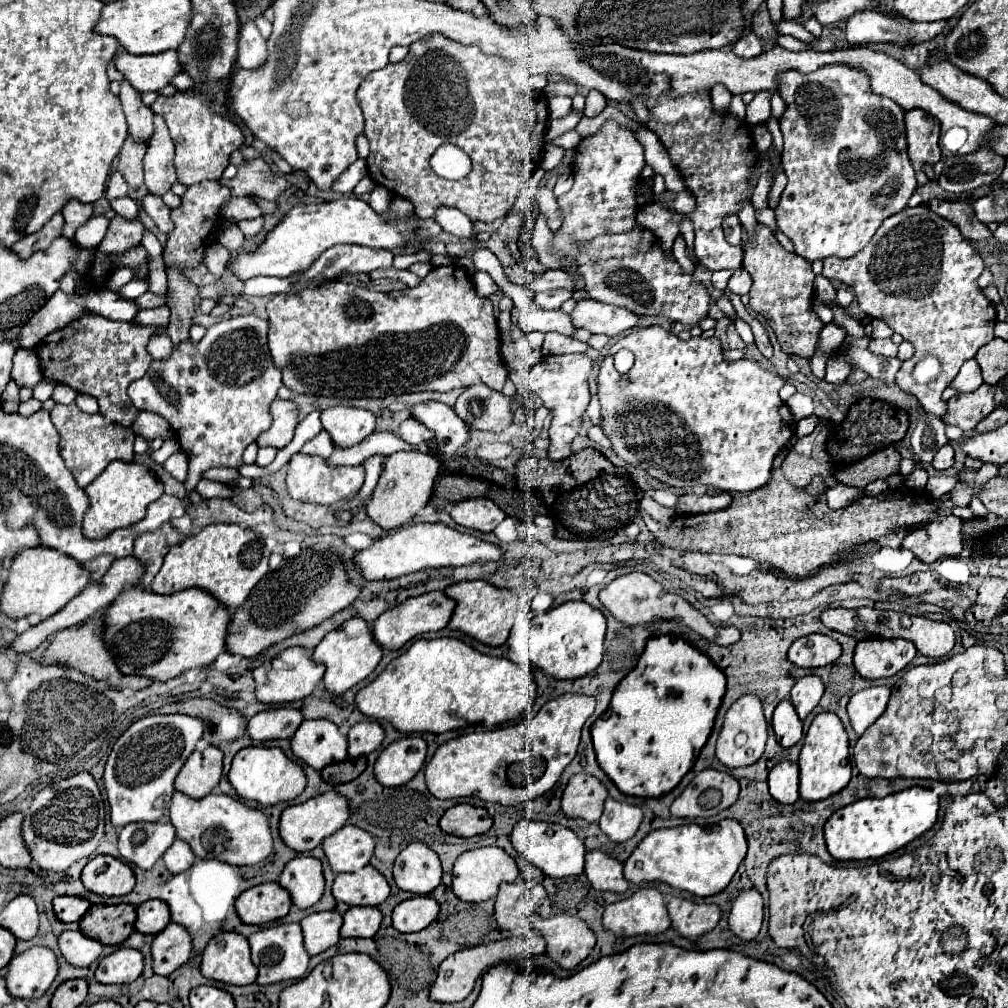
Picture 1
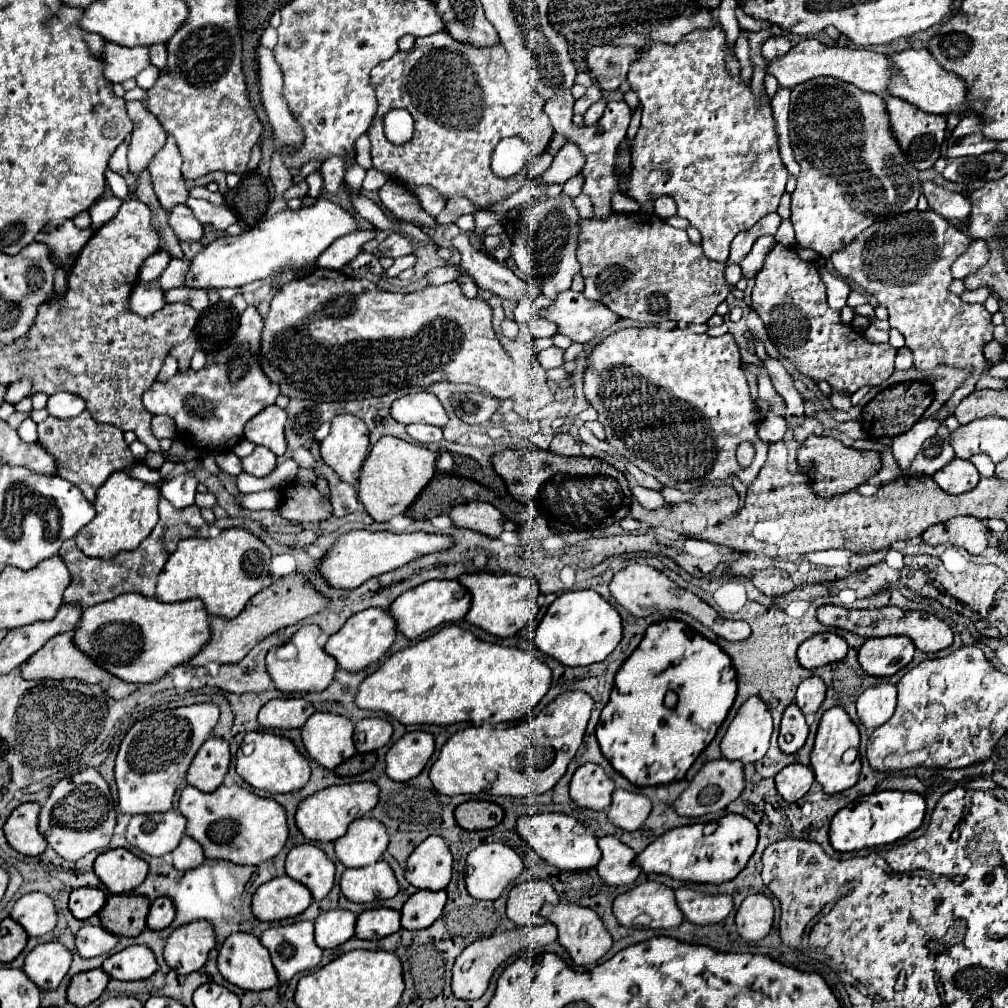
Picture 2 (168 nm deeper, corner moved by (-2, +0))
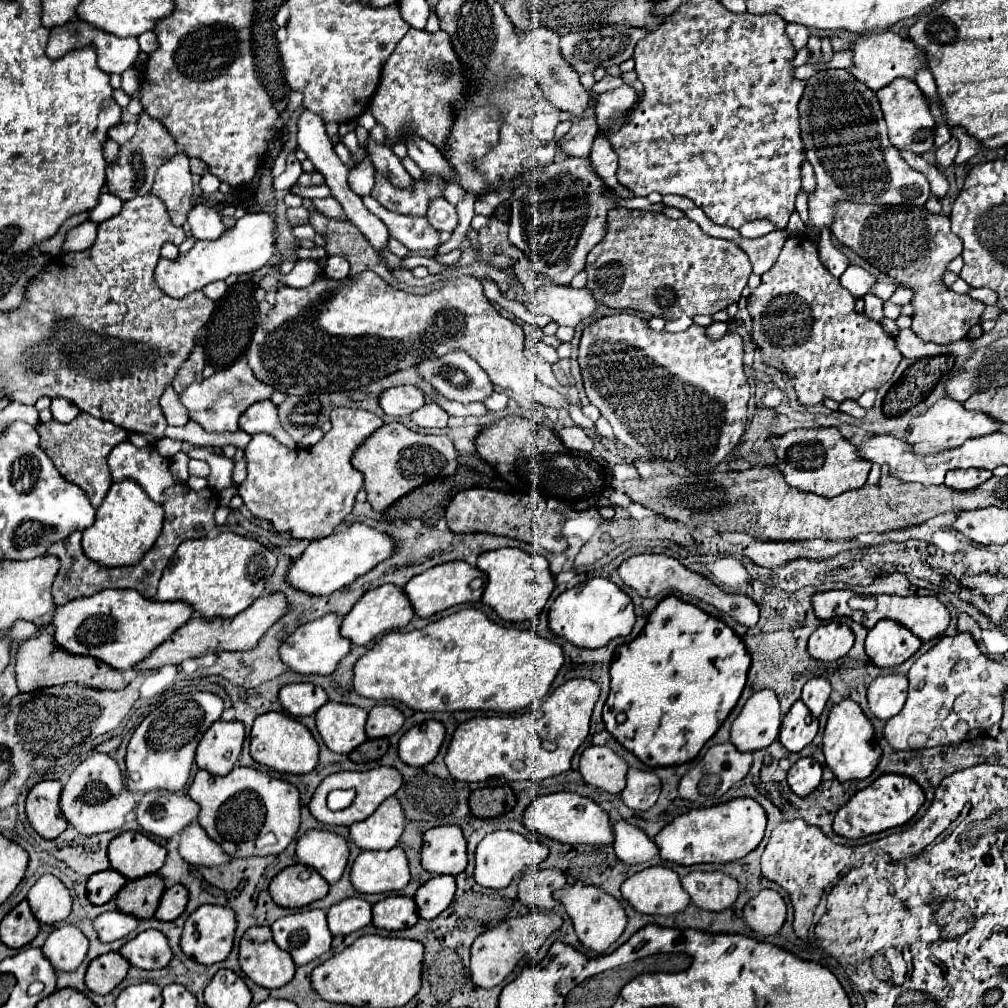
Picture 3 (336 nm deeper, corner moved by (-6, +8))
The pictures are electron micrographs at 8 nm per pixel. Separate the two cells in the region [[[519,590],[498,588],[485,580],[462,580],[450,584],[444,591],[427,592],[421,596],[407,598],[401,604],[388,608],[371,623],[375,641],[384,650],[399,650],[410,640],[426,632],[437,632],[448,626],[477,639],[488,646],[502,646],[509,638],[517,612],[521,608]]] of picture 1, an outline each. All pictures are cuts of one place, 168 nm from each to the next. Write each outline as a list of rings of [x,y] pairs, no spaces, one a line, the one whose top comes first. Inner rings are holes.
[[[477,579],[450,584],[444,592],[456,603],[455,611],[448,624],[450,630],[460,630],[465,635],[471,636],[483,644],[488,644],[488,646],[505,645],[509,632],[517,619],[517,612],[521,608],[522,599],[519,597],[519,590],[498,588],[485,580]]]
[[[441,590],[427,592],[427,594],[422,594],[421,596],[412,596],[412,598],[407,598],[401,604],[388,608],[377,620],[372,622],[372,633],[375,641],[382,646],[382,649],[388,651],[399,650],[407,642],[418,638],[426,632],[437,632],[447,627],[455,607],[455,600],[449,598]]]

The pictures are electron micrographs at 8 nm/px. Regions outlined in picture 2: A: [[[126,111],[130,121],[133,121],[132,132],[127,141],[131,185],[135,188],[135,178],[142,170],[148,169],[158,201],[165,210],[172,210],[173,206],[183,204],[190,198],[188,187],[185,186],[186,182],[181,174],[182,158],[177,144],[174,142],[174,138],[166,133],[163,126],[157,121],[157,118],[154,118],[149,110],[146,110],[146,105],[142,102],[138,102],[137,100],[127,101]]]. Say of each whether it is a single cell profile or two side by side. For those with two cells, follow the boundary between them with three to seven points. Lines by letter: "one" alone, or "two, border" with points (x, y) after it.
A: two, border (168, 135), (162, 146), (152, 156), (147, 166), (148, 168)

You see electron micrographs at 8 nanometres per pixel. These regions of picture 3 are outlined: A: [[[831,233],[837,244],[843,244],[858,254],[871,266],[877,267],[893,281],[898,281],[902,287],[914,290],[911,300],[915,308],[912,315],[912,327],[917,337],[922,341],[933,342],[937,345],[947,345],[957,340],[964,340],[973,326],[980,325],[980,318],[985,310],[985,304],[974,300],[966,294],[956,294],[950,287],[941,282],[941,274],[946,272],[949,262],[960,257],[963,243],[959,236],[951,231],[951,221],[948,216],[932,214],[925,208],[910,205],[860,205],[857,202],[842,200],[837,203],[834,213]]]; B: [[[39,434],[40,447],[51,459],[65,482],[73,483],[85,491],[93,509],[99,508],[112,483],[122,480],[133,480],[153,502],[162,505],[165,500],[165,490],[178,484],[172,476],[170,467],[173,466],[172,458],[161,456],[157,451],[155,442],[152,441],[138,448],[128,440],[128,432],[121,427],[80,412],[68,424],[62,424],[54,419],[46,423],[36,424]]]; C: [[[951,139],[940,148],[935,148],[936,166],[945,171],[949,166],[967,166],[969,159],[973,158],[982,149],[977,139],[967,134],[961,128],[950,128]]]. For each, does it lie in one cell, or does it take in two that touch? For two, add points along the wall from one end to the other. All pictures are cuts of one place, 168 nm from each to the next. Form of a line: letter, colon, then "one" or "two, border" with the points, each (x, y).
A: one
B: two, border (127, 440), (125, 439), (115, 445), (105, 458), (109, 478), (112, 482)
C: two, border (951, 137), (953, 136), (957, 140), (957, 150), (952, 161), (953, 164)

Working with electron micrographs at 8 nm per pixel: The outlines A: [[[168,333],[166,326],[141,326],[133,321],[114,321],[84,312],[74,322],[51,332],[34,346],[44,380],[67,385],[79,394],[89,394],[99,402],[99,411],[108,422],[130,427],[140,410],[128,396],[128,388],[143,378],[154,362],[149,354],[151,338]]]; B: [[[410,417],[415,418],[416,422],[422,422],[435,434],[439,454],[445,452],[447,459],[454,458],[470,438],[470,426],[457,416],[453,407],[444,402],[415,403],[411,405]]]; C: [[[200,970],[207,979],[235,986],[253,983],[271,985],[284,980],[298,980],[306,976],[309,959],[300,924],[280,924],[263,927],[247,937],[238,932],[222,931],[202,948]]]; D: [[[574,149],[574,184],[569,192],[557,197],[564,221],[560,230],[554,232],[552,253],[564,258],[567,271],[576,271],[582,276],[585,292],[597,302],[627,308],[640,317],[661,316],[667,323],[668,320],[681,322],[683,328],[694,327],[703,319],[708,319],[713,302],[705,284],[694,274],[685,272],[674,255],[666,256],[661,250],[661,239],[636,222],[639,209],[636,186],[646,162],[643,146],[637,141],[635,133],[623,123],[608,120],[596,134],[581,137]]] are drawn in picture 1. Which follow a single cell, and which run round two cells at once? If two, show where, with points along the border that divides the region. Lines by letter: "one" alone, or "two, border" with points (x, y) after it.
A: one
B: one
C: two, border (248, 938), (250, 959), (258, 971), (256, 982)
D: two, border (637, 225), (623, 232), (605, 231), (599, 233), (583, 244), (574, 257), (576, 271)

